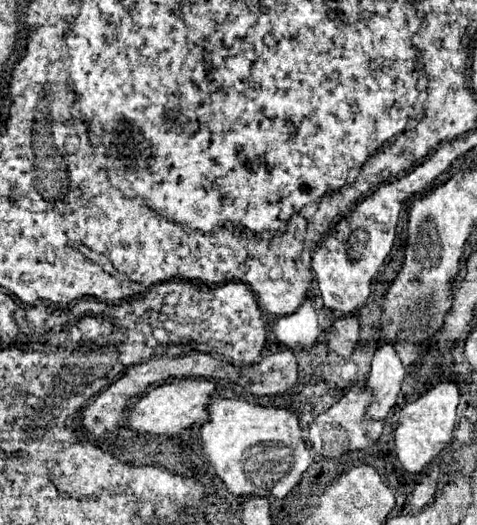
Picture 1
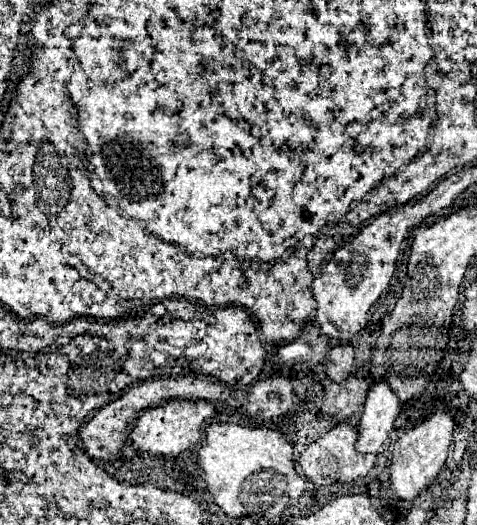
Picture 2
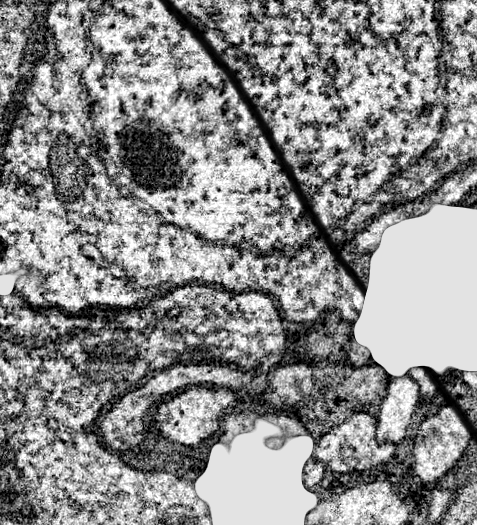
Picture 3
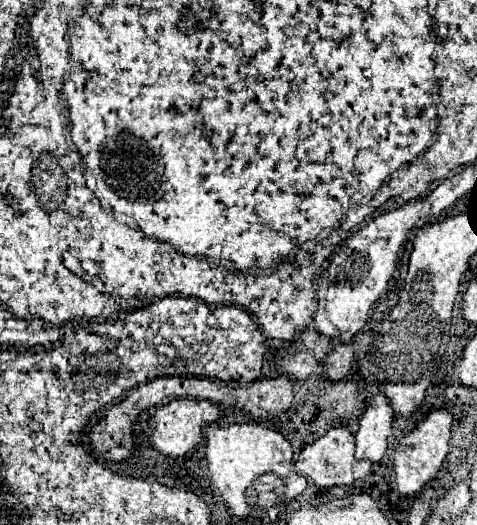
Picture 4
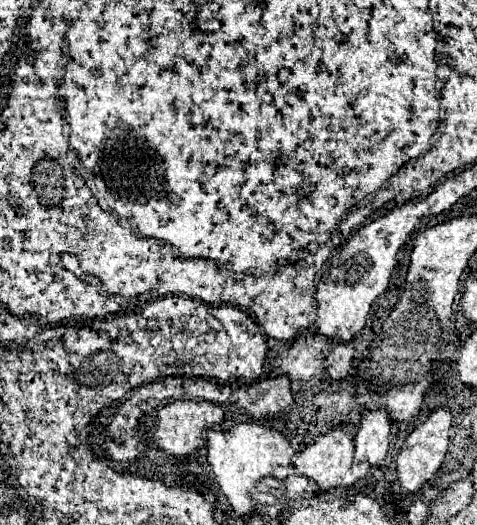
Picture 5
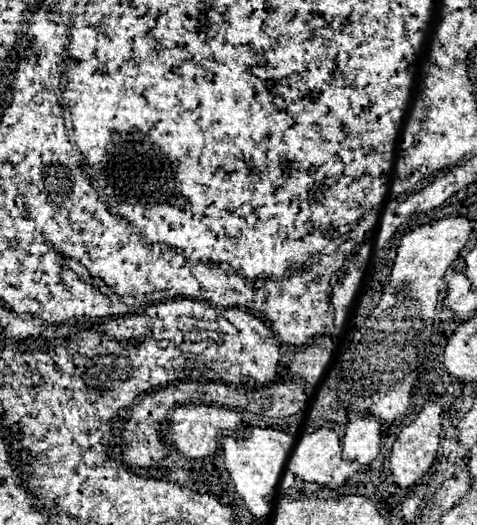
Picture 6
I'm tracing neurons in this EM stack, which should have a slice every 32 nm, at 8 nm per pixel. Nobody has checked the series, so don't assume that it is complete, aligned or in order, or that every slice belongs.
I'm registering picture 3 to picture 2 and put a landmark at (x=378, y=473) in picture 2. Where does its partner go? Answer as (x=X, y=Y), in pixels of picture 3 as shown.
(x=399, y=459)

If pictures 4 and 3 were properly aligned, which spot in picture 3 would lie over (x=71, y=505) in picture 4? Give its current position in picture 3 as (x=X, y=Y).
(x=85, y=496)

